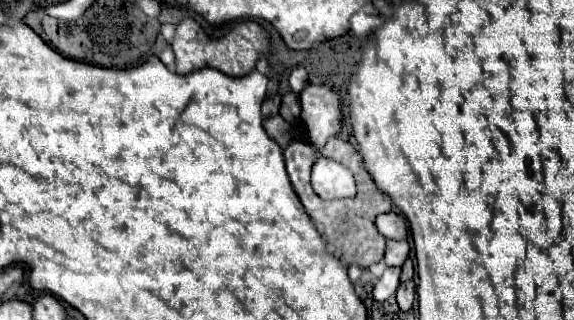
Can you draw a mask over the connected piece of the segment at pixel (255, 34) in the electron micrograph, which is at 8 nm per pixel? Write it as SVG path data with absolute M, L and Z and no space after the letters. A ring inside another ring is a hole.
M183 19L177 25L175 39L173 39L173 53L177 59L177 73L187 75L203 67L217 69L229 77L243 77L251 73L257 65L257 59L269 57L271 55L271 45L269 45L269 33L255 21L239 21L237 25L229 27L227 31L219 35L207 35L201 25L193 19Z

